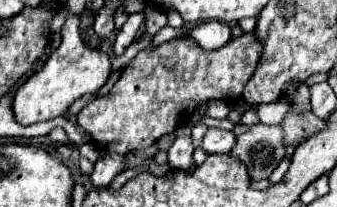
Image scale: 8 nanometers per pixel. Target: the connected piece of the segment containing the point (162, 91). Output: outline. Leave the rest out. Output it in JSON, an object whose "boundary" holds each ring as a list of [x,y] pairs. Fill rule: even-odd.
{"boundary":[[[244,33],[238,39],[230,39],[224,47],[216,51],[204,51],[192,37],[172,39],[152,49],[148,47],[128,63],[128,67],[122,71],[120,79],[110,89],[110,93],[96,97],[86,107],[82,107],[82,111],[78,113],[78,125],[90,135],[92,143],[98,147],[100,153],[126,155],[136,149],[146,149],[154,141],[158,141],[160,137],[172,133],[178,125],[182,125],[190,117],[194,107],[198,107],[200,103],[212,99],[224,99],[224,101],[240,99],[244,85],[254,75],[258,57],[260,57],[260,45],[254,33]]]}

